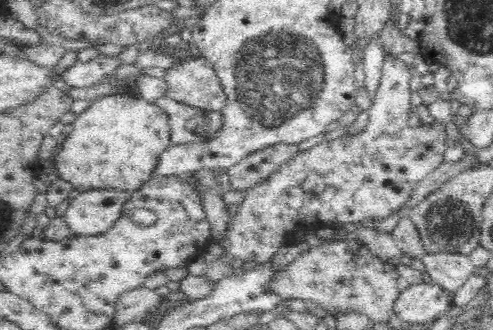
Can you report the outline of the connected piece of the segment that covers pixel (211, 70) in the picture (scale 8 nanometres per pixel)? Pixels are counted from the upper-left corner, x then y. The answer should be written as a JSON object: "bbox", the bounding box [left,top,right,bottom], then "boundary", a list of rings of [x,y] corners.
{"bbox":[166,57,228,111],"boundary":[[[204,57],[188,60],[182,66],[166,70],[168,96],[190,106],[222,111],[228,104],[228,93],[216,69]]]}

